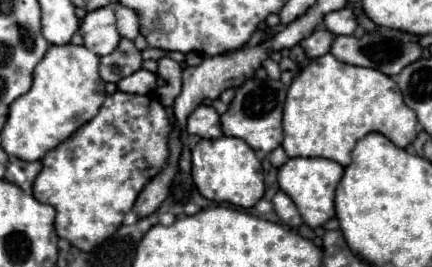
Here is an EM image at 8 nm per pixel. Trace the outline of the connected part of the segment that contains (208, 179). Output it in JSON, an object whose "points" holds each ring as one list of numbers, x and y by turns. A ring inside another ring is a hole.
{"points":[[234,136,200,140,192,150,192,178,198,192,214,202,252,208,264,196,264,176,260,160,244,140]]}

